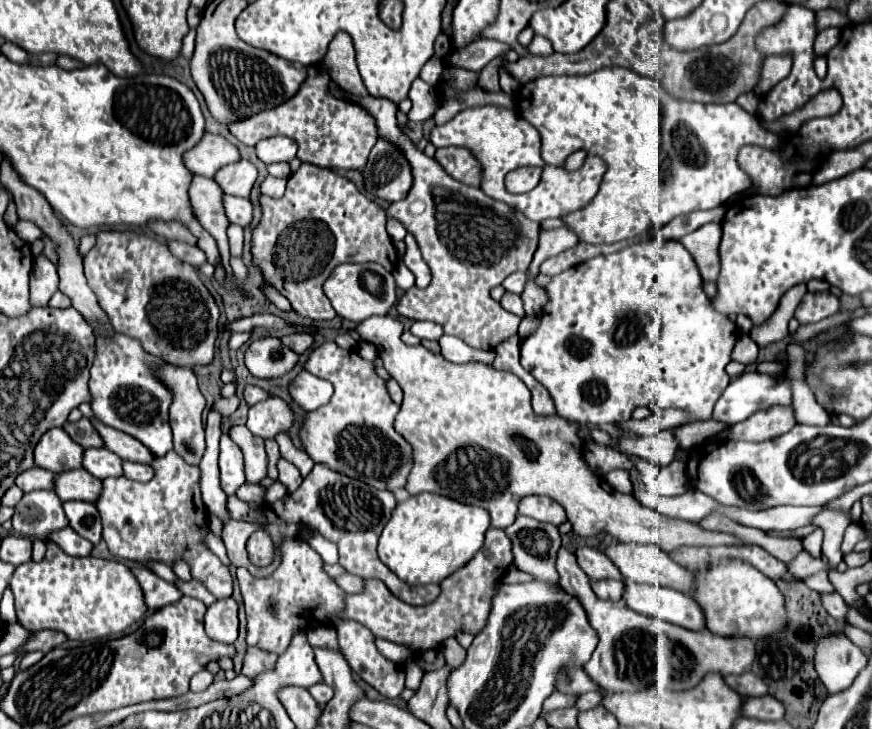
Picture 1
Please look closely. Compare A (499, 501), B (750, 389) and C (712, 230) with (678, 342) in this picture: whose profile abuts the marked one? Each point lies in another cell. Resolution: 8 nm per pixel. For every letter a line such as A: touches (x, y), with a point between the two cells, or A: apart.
A: touches (567, 419)
B: touches (719, 397)
C: touches (693, 259)

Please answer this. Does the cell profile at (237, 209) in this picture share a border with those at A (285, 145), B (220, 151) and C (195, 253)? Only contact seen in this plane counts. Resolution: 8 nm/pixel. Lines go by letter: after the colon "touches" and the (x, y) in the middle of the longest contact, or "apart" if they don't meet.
A: apart
B: apart
C: apart

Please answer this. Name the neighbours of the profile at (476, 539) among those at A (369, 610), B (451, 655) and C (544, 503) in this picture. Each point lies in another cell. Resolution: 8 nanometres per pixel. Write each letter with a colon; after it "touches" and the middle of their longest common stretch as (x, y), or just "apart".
A: touches (468, 560)
B: apart
C: apart

